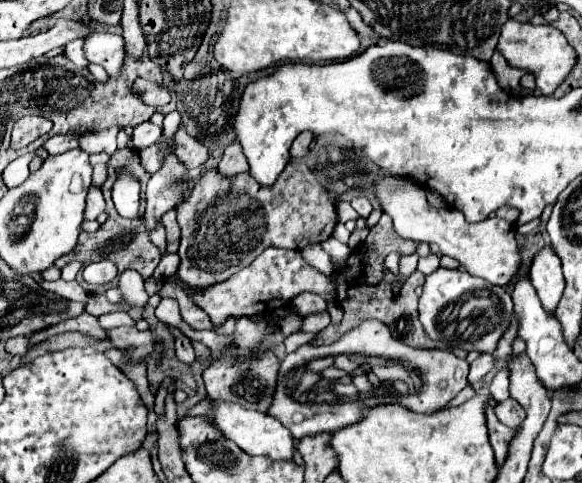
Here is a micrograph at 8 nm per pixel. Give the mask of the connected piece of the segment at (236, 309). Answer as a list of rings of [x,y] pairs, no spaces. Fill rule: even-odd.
[[[266,248],[250,266],[242,268],[234,278],[214,284],[212,288],[204,292],[194,292],[190,288],[184,288],[196,306],[200,306],[214,324],[224,322],[228,316],[256,316],[266,310],[272,310],[274,306],[286,306],[296,294],[302,292],[314,292],[322,296],[324,300],[336,300],[334,284],[330,276],[318,272],[312,268],[298,250],[282,250],[282,248]]]

